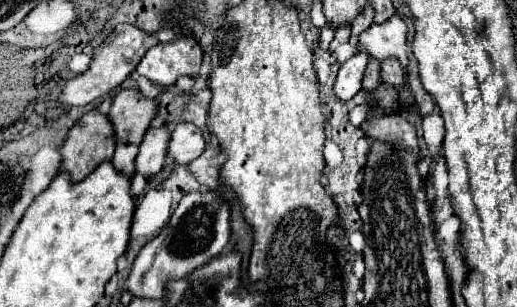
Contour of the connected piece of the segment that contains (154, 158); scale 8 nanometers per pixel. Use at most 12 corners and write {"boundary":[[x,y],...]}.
{"boundary":[[149,128],[135,158],[135,174],[153,178],[163,168],[169,132]]}

